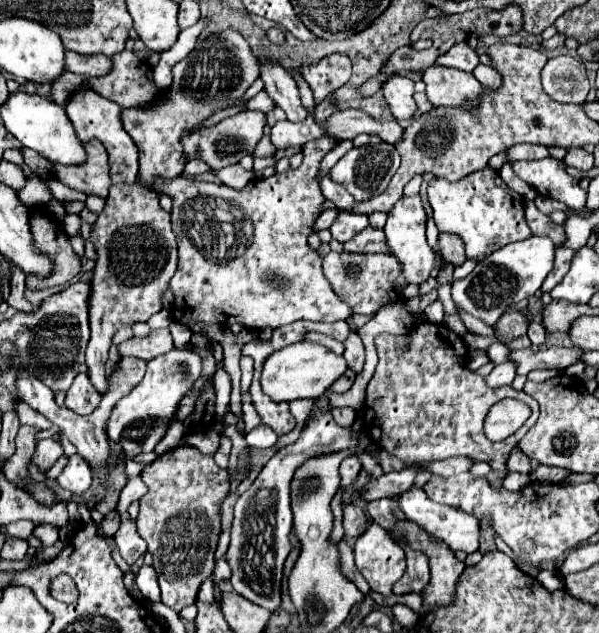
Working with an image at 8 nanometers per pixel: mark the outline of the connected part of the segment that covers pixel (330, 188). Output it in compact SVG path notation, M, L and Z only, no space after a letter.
M326 173L326 175L322 177L320 189L322 189L322 193L324 193L326 199L330 199L330 201L336 203L338 209L350 209L350 207L354 205L352 195L350 195L344 187L340 187L338 183L332 181L332 179L330 179L330 173Z

